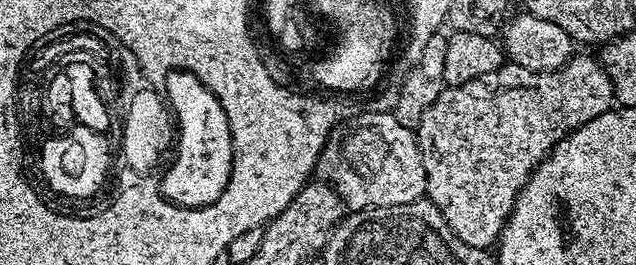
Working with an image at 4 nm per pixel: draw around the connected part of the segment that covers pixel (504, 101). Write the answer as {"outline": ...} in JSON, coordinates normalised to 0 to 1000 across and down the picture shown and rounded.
{"outline":[[[915,200],[904,204],[881,268],[832,268],[791,245],[748,306],[722,328],[700,325],[692,366],[664,430],[654,487],[670,657],[670,736],[723,909],[744,932],[775,936],[840,634],[890,509],[961,415],[967,389],[965,325],[953,257],[939,219],[926,223]]]}

